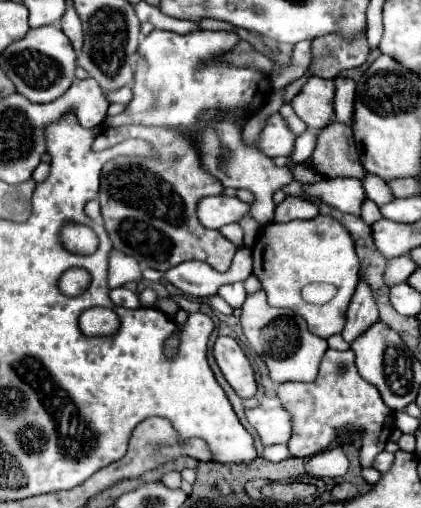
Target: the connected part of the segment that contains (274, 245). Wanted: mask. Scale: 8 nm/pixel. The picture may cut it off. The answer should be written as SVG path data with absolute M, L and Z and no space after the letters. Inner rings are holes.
M318 215L308 221L290 221L284 225L268 225L252 247L254 275L260 279L268 303L272 307L292 309L304 317L312 335L328 339L342 333L346 325L346 309L358 285L358 257L350 233L332 217ZM308 283L332 283L338 287L336 297L326 305L312 305L302 299L302 287Z

